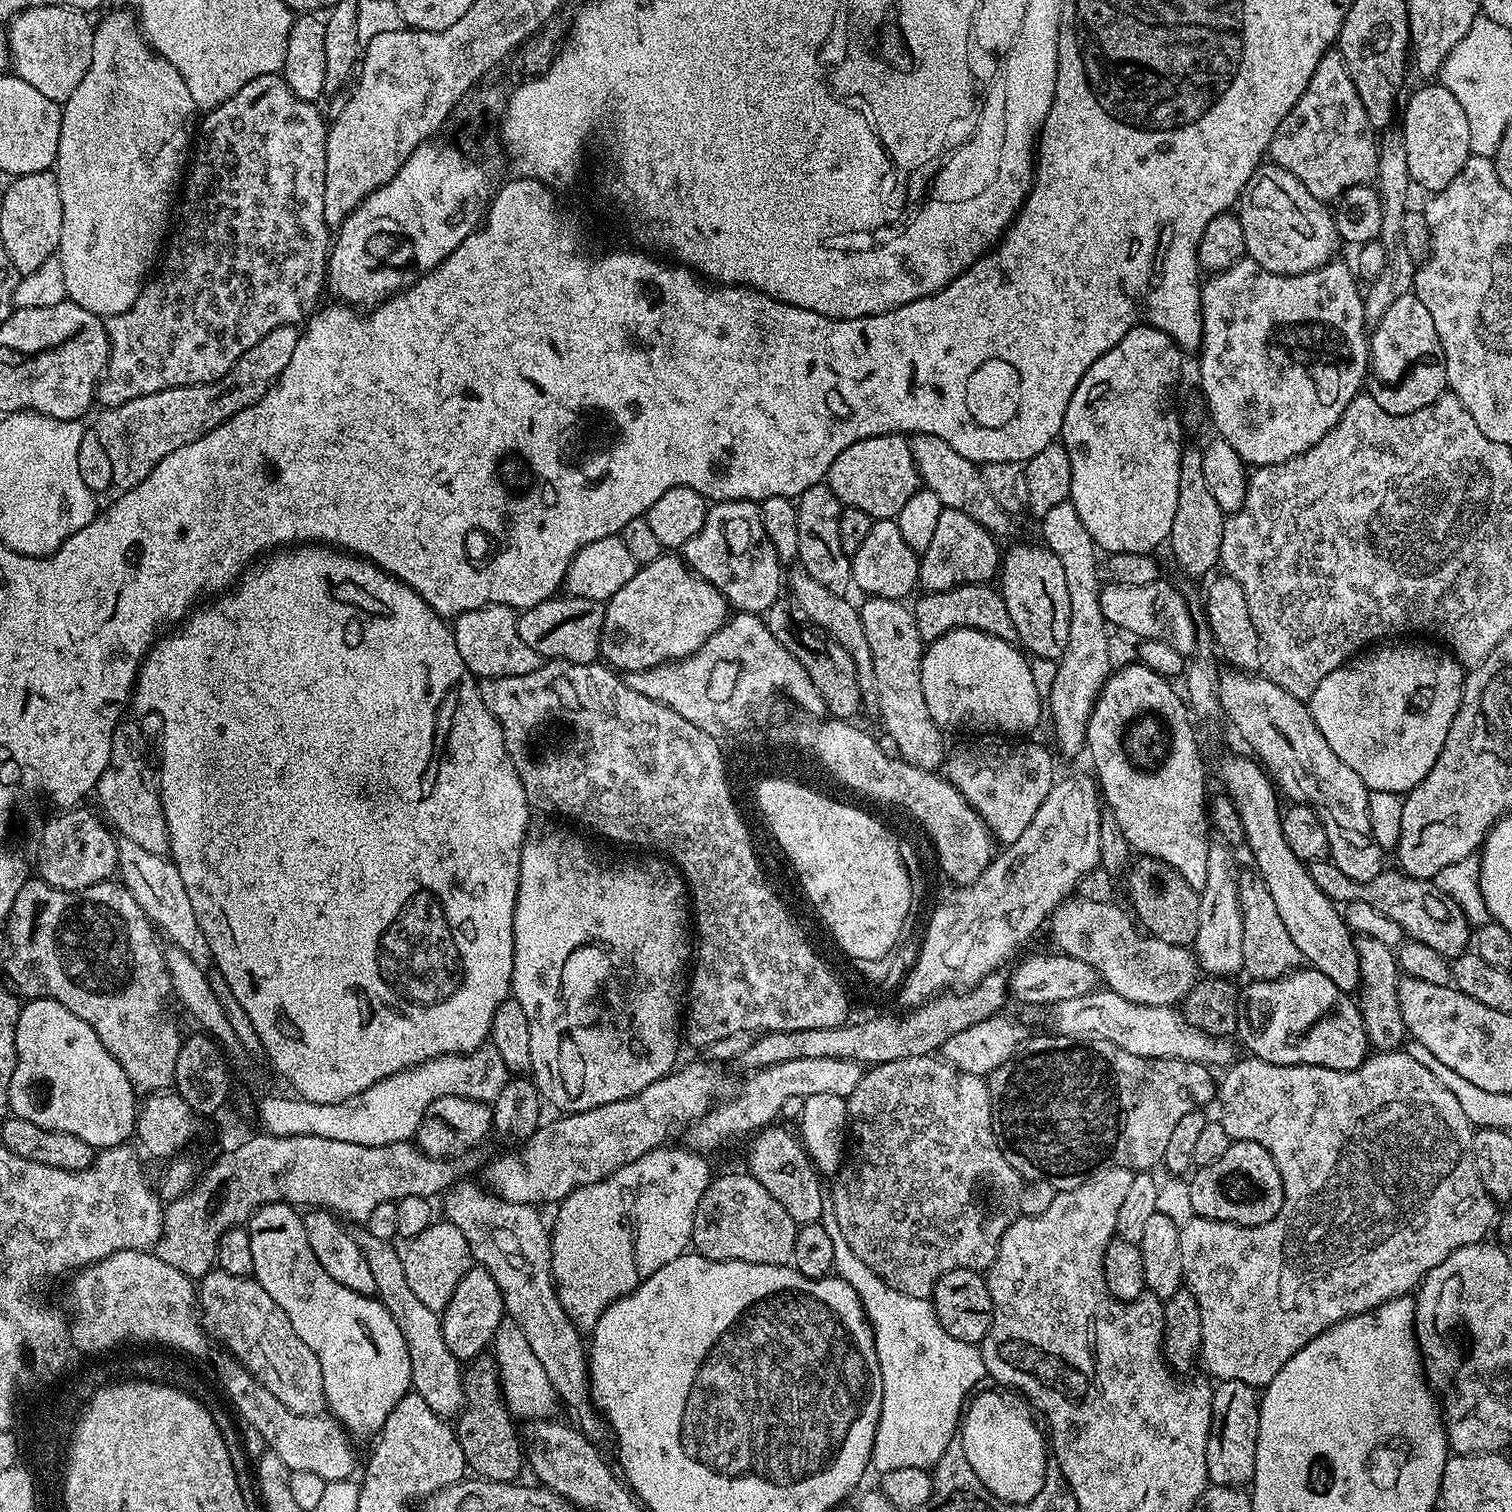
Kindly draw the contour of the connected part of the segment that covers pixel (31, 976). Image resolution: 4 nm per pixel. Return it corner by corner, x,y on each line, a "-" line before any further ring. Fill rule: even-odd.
29,878
24,881
22,890
18,890
18,898
14,898
14,906
10,906
6,931
6,960
8,960
9,976
7,979
10,981
11,987
21,997
28,1000
53,1000
62,1006
66,1006
66,1010
70,1010
70,1014
78,1014
78,1018
82,1018
82,1022
86,1022
86,1026
90,1026
90,1030
94,1030
94,1034
98,1034
98,1038
102,1038
102,1046
106,1046
106,1050
110,1050
110,1054
118,1062
118,1066
122,1066
122,1070
126,1070
126,1078
130,1078
130,1082
137,1093
163,1092
175,1085
174,1066
178,1066
178,1050
180,1049
182,1031
180,1032
175,1018
172,1017
171,1010
168,1009
168,999
171,1001
174,993
171,976
167,972
166,962
164,961
164,948
162,944
156,941
158,932
152,921
148,919
147,914
142,910
142,906
138,906
134,894
130,894
130,890
124,887
123,883
103,880
100,884
92,884
89,888
84,888
77,895
75,892
67,892
61,888
50,886
39,878

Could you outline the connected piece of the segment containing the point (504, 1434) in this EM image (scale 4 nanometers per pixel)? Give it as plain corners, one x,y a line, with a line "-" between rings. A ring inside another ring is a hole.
481,1354
463,1369
463,1374
464,1407
460,1409
454,1427
465,1465
485,1480
507,1484
519,1481
520,1471
526,1468
526,1452
524,1448
520,1449
520,1440
516,1437
517,1421
504,1399
499,1364
491,1355

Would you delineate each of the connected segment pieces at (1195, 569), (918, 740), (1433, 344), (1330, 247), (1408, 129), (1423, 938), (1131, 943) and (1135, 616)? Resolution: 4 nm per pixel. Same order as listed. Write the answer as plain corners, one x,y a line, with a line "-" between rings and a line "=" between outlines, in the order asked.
1185,447
1180,453
1178,466
1178,510
1174,510
1174,526
1166,541
1172,547
1172,556
1176,564
1188,576
1204,576
1220,563
1222,530
1226,513
1210,494
1206,486
1206,477
1202,471
1202,451
1199,447
=
869,596
859,605
862,630
866,630
866,643
874,658
874,682
878,690
876,708
884,719
883,731
893,740
899,759
918,768
936,770
945,763
945,733
930,718
926,707
926,694
922,694
922,658
925,641
920,639
918,626
907,603
890,598
=
1415,294
1397,298
1371,329
1370,376
1370,394
1391,416
1414,414
1414,410
1422,410
1445,395
1448,379
1442,342
1438,330
1434,330
1430,310
=
1271,162
1261,163
1250,182
1246,182
1238,201
1238,215
1247,259
1274,274
1297,276
1318,270
1324,264
1333,263
1332,255
1342,244
1329,205
1314,198
1290,170
1282,170
=
1428,82
1425,88
1420,88
1407,100
1402,108
1402,131
1406,142
1406,166
1410,170
1410,178
1417,189
1425,188
1425,193
1441,192
1458,175
1458,170
1466,166
1468,157
1472,155
1470,150
1470,126
1466,122
1466,113
1462,111
1462,105
1458,98
1450,94
1444,85
1439,82
=
1331,859
1310,860
1307,865
1308,873
1314,882
1318,882
1322,894
1336,901
1337,905
1347,905
1349,900
1366,902
1374,906
1374,910
1386,914
1390,922
1398,922
1408,940
1422,942
1422,946
1430,946
1430,950
1438,950
1438,954
1443,956
1455,958
1469,951
1474,928
1468,923
1467,914
1450,894
1440,890
1432,880
1419,880
1399,870
1385,870
1370,882
1356,884
1348,880
=
1069,898
1064,901
1064,903
1057,906
1056,911
1052,913
1050,917
1050,928
1052,924
1052,940
1057,944
1059,951
1065,956
1073,956
1074,958
1080,958
1082,962
1086,962
1090,967
1095,970
1097,977
1101,981
1104,980
1106,983
1107,991
1114,992
1130,1000
1130,1002
1140,1003
1142,1005
1154,1005
1154,1006
1172,1006
1180,1001
1183,1001
1184,996
1191,990
1193,985
1196,983
1199,974
1200,967
1196,962
1195,953
1185,945
1172,944
1168,942
1162,942
1161,939
1156,937
1149,936
1147,933
1144,933
1138,926
1137,923
1133,920
1133,917
1129,914
1127,909
1122,910
1119,906
1119,903
1113,902
1110,904
1099,904
1098,902
1086,902
1079,898
=
1166,580
1147,586
1125,586
1122,583
1105,583
1100,590
1104,621
1121,628
1140,640
1164,640
1181,654
1189,654
1196,648
1200,632
1192,616
1187,600

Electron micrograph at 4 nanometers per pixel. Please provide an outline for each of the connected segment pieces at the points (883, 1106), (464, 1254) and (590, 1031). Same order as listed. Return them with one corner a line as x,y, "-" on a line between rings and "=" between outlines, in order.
939,1055
919,1056
918,1058
898,1058
898,1062
871,1065
861,1075
858,1086
846,1098
848,1104
848,1124
850,1139
846,1144
846,1155
843,1163
831,1177
830,1211
837,1216
842,1226
843,1237
847,1244
858,1254
859,1258
874,1270
886,1285
894,1290
902,1290
902,1294
910,1294
910,1298
931,1297
934,1286
942,1274
950,1274
950,1270
965,1268
980,1272
986,1270
994,1262
998,1254
998,1246
1002,1234
1013,1224
1019,1213
1018,1198
1022,1187
1022,1178
1006,1162
1000,1144
996,1140
996,1130
992,1126
992,1099
985,1077
966,1074
953,1064
947,1064
=
447,1218
441,1221
441,1224
440,1221
432,1223
402,1248
406,1282
410,1290
414,1290
414,1295
425,1306
430,1306
430,1310
439,1313
443,1313
444,1307
450,1302
450,1294
454,1294
454,1286
462,1282
466,1270
474,1267
472,1251
462,1230
458,1230
458,1226
454,1226
=
544,818
541,824
536,824
536,822
529,823
528,830
524,834
522,858
520,859
520,877
518,878
518,898
514,906
514,926
512,927
512,933
514,934
514,970
512,971
511,995
521,1004
523,1013
526,1014
526,1019
529,1023
530,1062
532,1063
530,1076
531,1079
536,1081
536,1089
539,1090
541,1097
547,1103
549,1100
554,1107
560,1108
556,1110
564,1114
571,1114
573,1112
594,1110
598,1106
606,1106
610,1102
628,1100
631,1096
637,1096
639,1092
646,1090
646,1086
661,1080
663,1076
668,1075
669,1072
677,1067
676,1051
679,1050
680,1044
682,1045
682,1001
686,996
686,969
690,964
690,893
680,869
667,859
652,854
649,855
652,856
649,860
607,860
606,857
599,856
594,849
587,848
584,845
583,838
578,833
571,832
570,829
563,828
560,824
551,824
548,820
551,819

